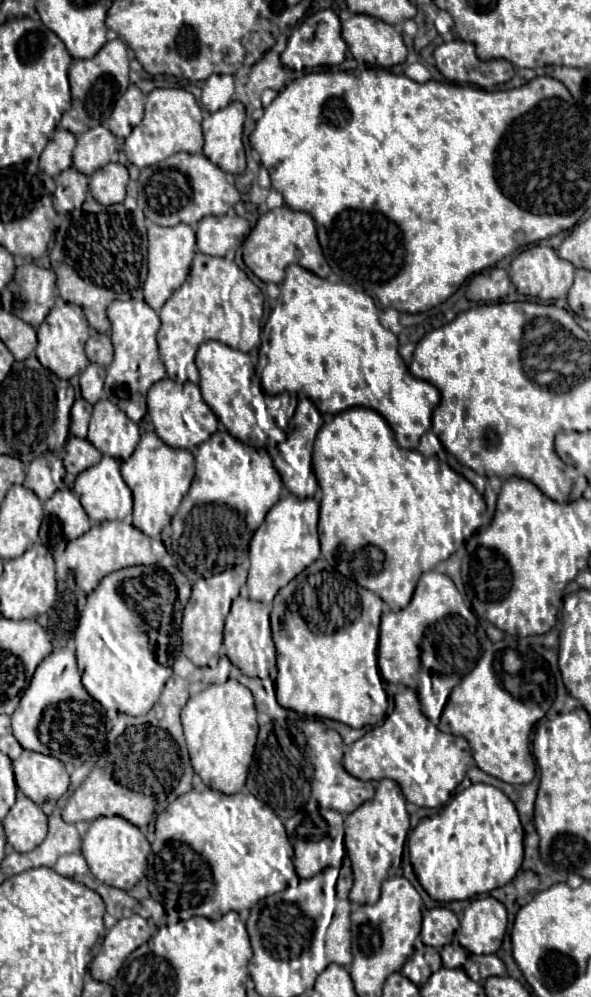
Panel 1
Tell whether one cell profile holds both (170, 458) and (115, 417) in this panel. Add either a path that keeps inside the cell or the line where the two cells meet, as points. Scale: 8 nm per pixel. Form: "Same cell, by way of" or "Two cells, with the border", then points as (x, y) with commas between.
Two cells, with the border (120, 463), (123, 463), (125, 462), (125, 460), (128, 460), (131, 457), (131, 454), (133, 454), (133, 452), (138, 448), (141, 434)

